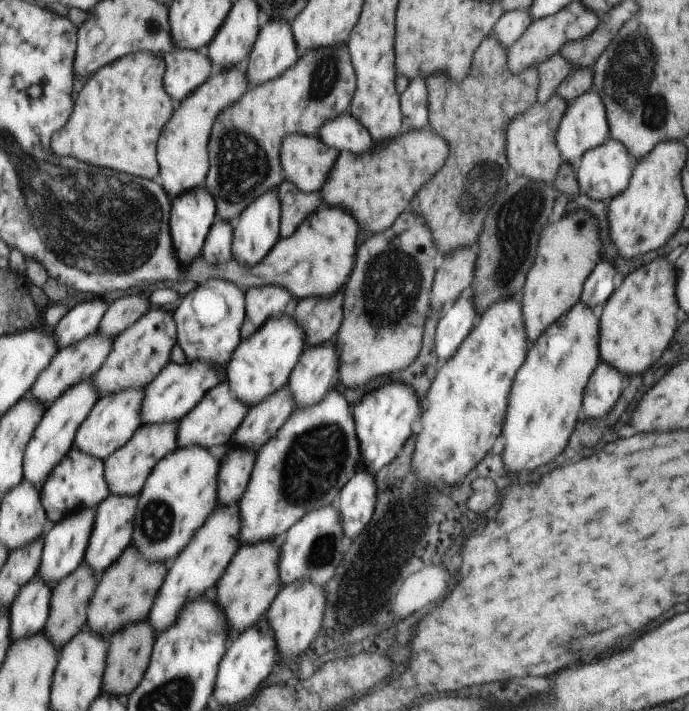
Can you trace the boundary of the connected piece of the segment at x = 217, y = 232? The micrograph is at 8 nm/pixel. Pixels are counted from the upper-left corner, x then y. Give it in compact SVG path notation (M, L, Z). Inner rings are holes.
M215 220L207 238L205 238L205 244L203 244L203 250L201 252L201 258L205 262L213 265L221 265L229 260L232 260L232 252L230 245L232 242L232 230L233 227L227 222L221 220Z

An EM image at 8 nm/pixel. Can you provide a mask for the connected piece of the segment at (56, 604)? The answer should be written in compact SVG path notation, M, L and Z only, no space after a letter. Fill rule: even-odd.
M83 562L82 566L79 566L79 570L75 570L71 576L67 576L65 580L59 582L59 586L55 588L53 598L51 598L50 618L45 628L45 634L47 636L51 634L51 642L55 642L55 646L62 649L85 628L87 608L95 595L96 587L97 580L95 580L94 569L91 569L86 562Z

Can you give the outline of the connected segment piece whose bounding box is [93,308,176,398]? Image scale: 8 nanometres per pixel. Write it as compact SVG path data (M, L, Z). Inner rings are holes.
M163 310L147 312L134 326L127 328L123 334L114 338L111 355L102 370L93 378L100 398L115 395L128 389L145 389L158 377L169 362L169 350L175 344L174 318Z

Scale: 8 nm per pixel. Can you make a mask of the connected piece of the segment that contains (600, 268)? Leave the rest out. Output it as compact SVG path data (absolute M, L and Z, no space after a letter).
M605 259L595 266L593 272L587 277L582 288L583 302L587 302L589 306L601 306L615 288L615 270Z

